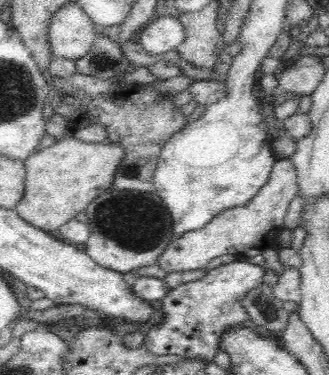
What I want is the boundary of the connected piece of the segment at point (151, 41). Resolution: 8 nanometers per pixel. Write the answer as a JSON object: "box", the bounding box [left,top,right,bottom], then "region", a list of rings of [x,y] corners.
{"box":[136,16,186,55],"region":[[[163,16],[153,20],[150,24],[146,24],[136,42],[144,48],[148,54],[161,55],[176,48],[184,42],[186,31],[184,25],[179,21],[178,17]]]}

